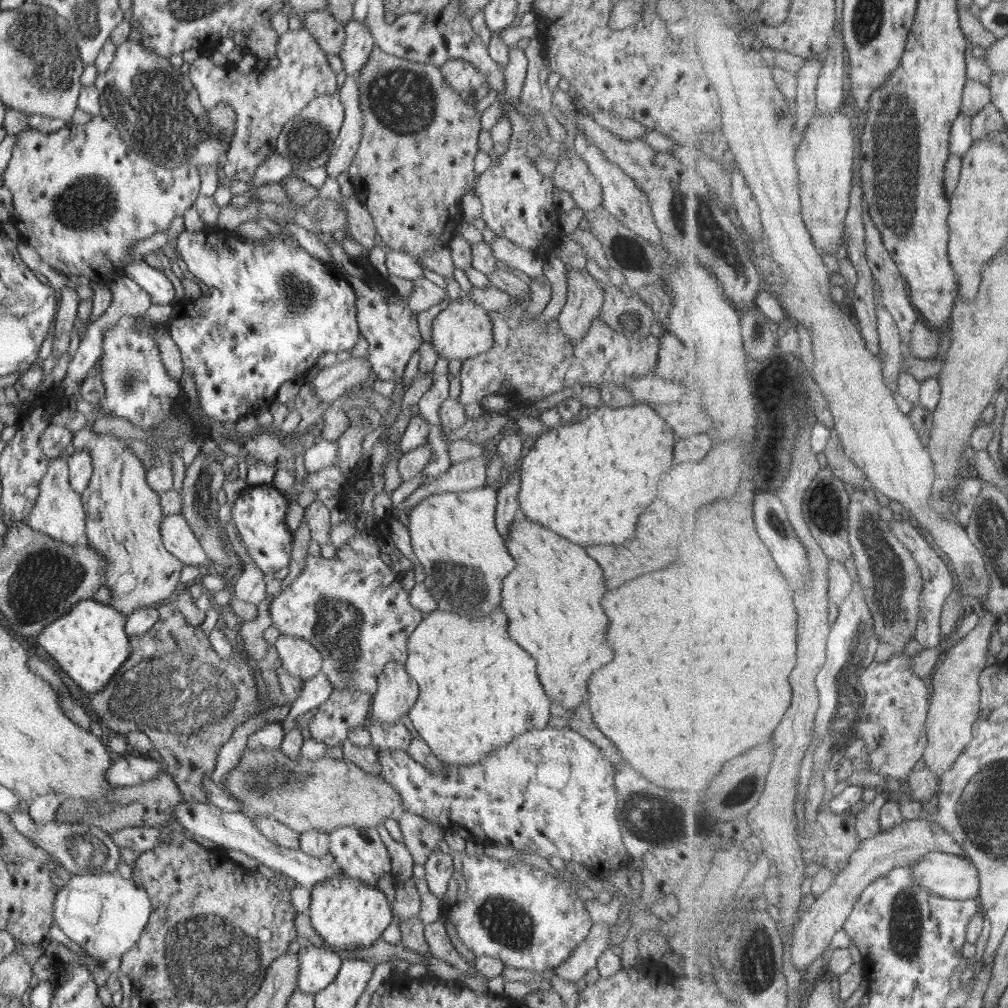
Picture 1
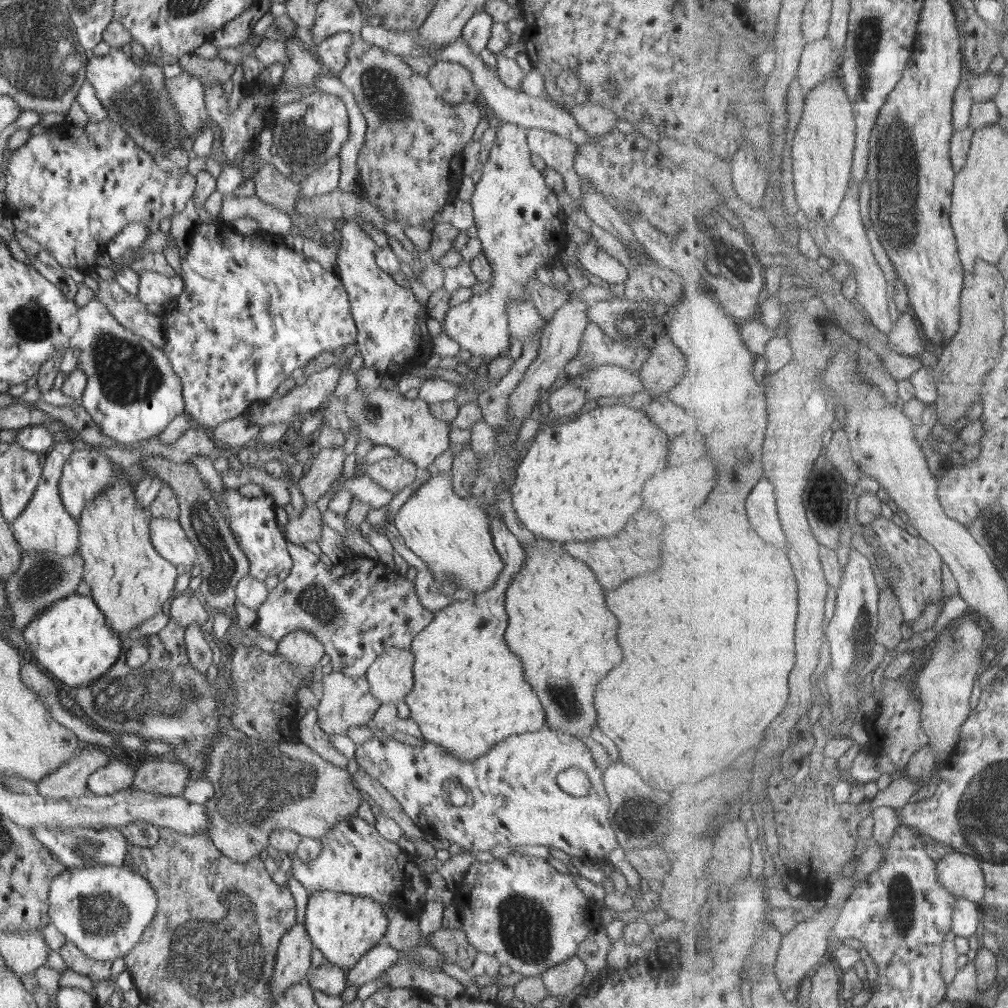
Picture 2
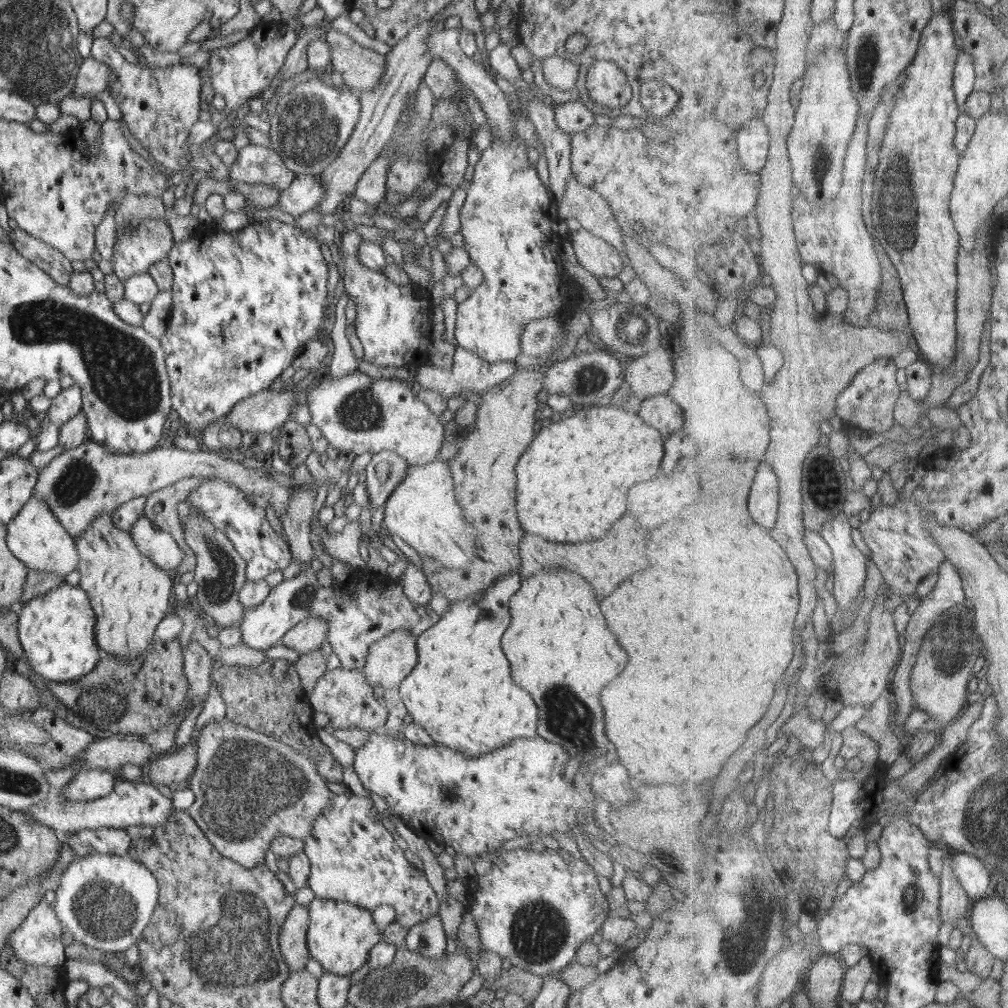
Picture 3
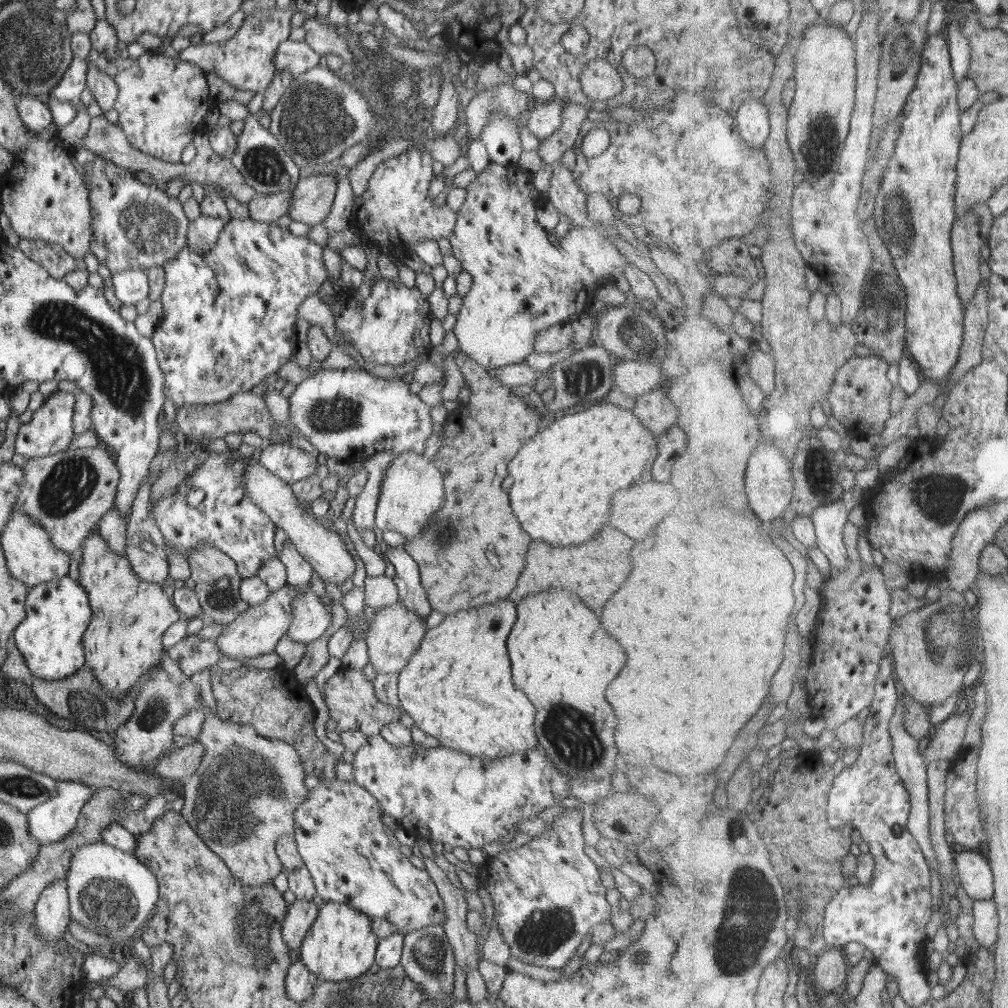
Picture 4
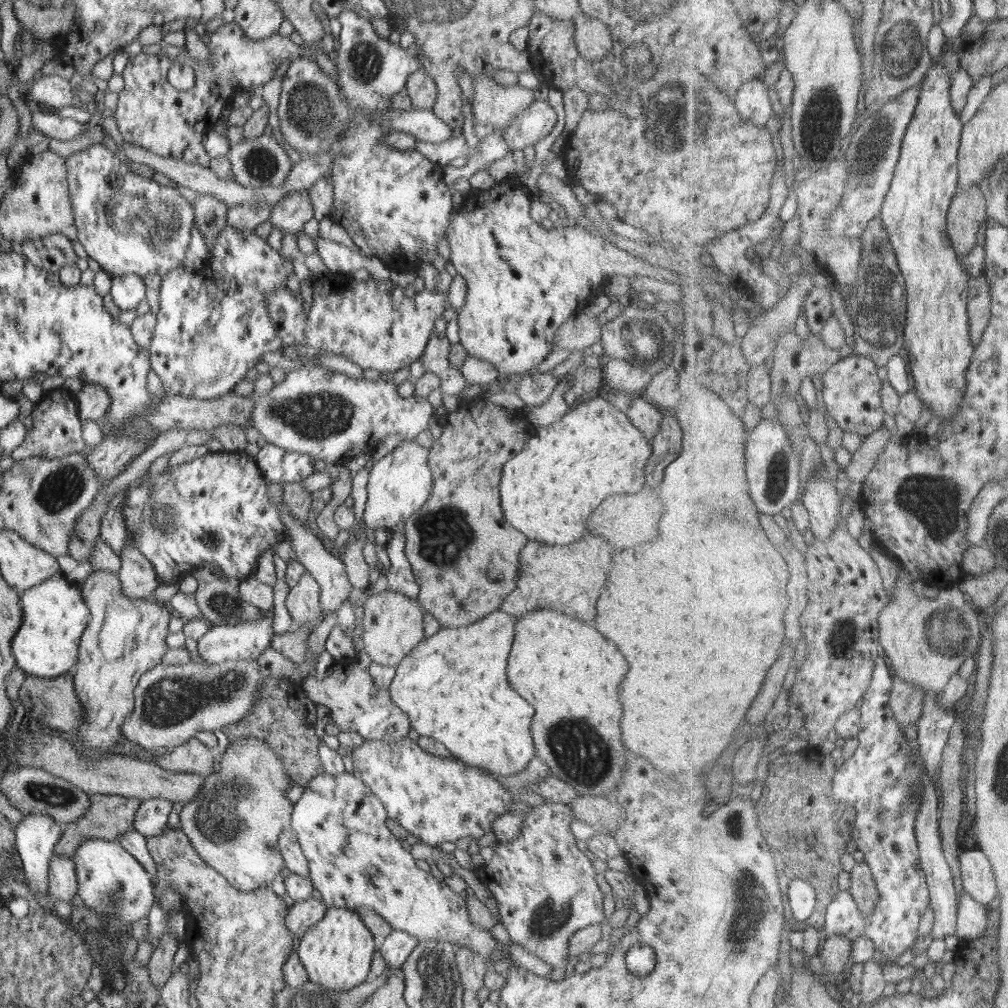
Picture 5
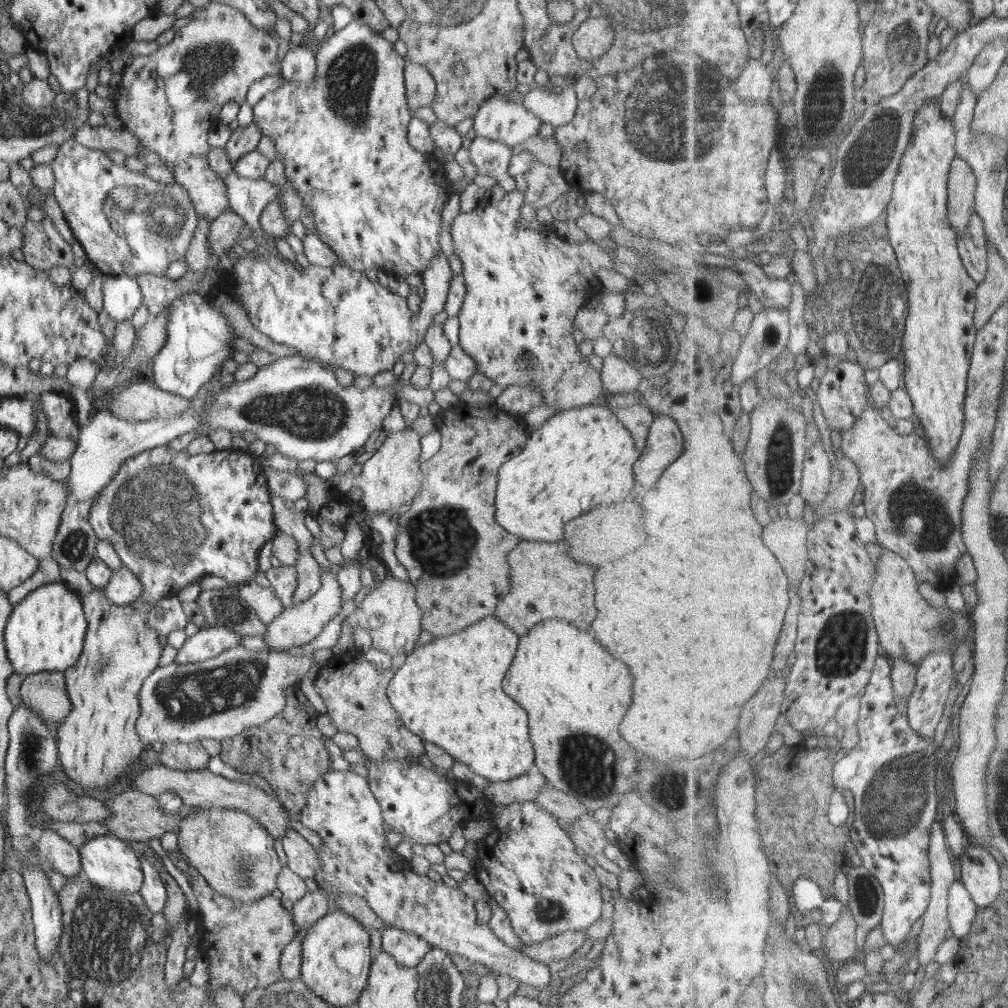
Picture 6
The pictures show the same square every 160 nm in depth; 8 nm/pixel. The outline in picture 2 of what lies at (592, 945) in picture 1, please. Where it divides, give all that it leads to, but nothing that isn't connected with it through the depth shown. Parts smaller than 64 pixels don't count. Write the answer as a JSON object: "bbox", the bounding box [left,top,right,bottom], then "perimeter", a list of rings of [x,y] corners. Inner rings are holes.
{"bbox":[541,951,587,996],"perimeter":[[[581,951],[572,958],[568,958],[566,962],[545,970],[541,976],[547,988],[548,996],[566,996],[576,986],[582,984],[587,973],[586,962],[587,959]]]}

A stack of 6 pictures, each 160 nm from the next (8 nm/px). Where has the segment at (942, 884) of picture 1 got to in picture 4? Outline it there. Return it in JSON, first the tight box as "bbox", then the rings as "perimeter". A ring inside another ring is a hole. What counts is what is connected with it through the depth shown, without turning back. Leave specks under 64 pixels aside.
{"bbox":[957,849,997,900],"perimeter":[[[961,849],[957,865],[960,882],[971,900],[992,900],[997,896],[995,870],[985,851]]]}

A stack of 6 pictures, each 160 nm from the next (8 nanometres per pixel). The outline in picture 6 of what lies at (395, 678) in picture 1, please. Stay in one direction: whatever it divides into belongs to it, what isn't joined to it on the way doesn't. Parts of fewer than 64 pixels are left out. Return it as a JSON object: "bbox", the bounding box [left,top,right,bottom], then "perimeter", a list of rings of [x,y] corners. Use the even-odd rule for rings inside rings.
{"bbox":[355,577,423,660],"perimeter":[[[393,577],[378,582],[376,589],[366,595],[355,613],[356,620],[359,620],[357,624],[367,630],[372,638],[371,648],[400,660],[416,647],[423,631],[423,610],[415,601],[414,586]]]}

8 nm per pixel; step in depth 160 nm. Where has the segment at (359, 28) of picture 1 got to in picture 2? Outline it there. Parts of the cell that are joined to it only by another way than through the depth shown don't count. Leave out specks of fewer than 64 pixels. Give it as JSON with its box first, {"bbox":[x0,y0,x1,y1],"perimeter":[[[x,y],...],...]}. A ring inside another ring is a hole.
{"bbox":[314,32,355,74],"perimeter":[[[350,32],[336,33],[318,43],[314,56],[330,72],[340,74],[348,63],[348,47],[355,36]]]}

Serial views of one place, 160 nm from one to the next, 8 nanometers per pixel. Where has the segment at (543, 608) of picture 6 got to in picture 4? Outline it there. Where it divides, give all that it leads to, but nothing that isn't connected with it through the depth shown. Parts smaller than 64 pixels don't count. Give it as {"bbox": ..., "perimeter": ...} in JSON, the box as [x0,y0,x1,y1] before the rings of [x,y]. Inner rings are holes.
{"bbox":[506,526,634,616],"perimeter":[[[607,526],[601,532],[600,538],[584,542],[580,546],[552,546],[552,544],[540,544],[532,540],[527,551],[527,562],[521,575],[517,578],[517,585],[506,596],[516,606],[516,600],[520,600],[532,592],[540,592],[544,588],[574,588],[582,602],[586,602],[588,608],[592,608],[598,616],[602,614],[604,602],[620,588],[624,578],[628,578],[632,562],[628,558],[628,552],[632,550],[634,540],[616,534],[616,529]],[[592,574],[592,578],[590,578]],[[592,596],[592,606],[590,606]]]}

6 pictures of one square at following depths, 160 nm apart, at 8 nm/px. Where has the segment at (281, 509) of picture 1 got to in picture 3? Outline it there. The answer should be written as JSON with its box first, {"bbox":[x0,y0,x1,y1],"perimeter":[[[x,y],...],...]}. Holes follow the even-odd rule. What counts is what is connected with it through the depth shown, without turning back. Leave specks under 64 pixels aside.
{"bbox":[187,478,293,581],"perimeter":[[[209,478],[205,484],[201,484],[199,488],[192,491],[192,494],[189,494],[187,501],[191,505],[190,511],[194,511],[195,514],[203,514],[209,523],[212,523],[228,538],[236,552],[246,561],[246,580],[257,581],[265,579],[269,574],[277,570],[283,571],[287,566],[291,565],[293,555],[290,554],[288,544],[286,544],[284,538],[280,537],[270,525],[264,506],[248,504],[242,491],[236,489],[233,483],[225,483],[222,478]]]}

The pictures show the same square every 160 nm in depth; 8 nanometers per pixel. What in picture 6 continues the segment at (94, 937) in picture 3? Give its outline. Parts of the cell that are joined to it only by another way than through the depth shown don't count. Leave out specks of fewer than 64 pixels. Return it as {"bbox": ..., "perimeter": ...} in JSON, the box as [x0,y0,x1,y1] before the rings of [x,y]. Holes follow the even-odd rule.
{"bbox":[79,834,144,896],"perimeter":[[[100,834],[86,841],[79,848],[81,869],[92,885],[114,896],[131,896],[139,893],[144,879],[139,857],[128,842],[110,834]]]}

